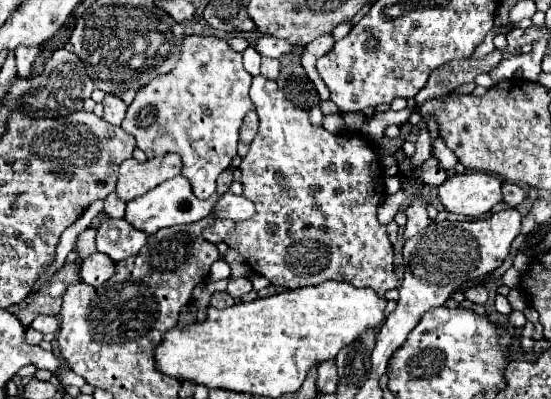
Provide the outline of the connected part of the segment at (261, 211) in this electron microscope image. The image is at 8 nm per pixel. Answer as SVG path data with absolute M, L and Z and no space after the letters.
M264 76L252 80L250 98L260 116L260 130L238 168L242 172L242 196L254 202L256 212L252 218L238 222L224 238L228 248L246 256L256 274L290 290L338 280L350 282L356 288L372 288L382 298L388 290L398 288L398 276L392 264L394 252L386 236L386 226L376 218L376 208L386 196L386 190L378 154L370 142L360 134L330 134L312 124L308 112L296 108L278 84Z

